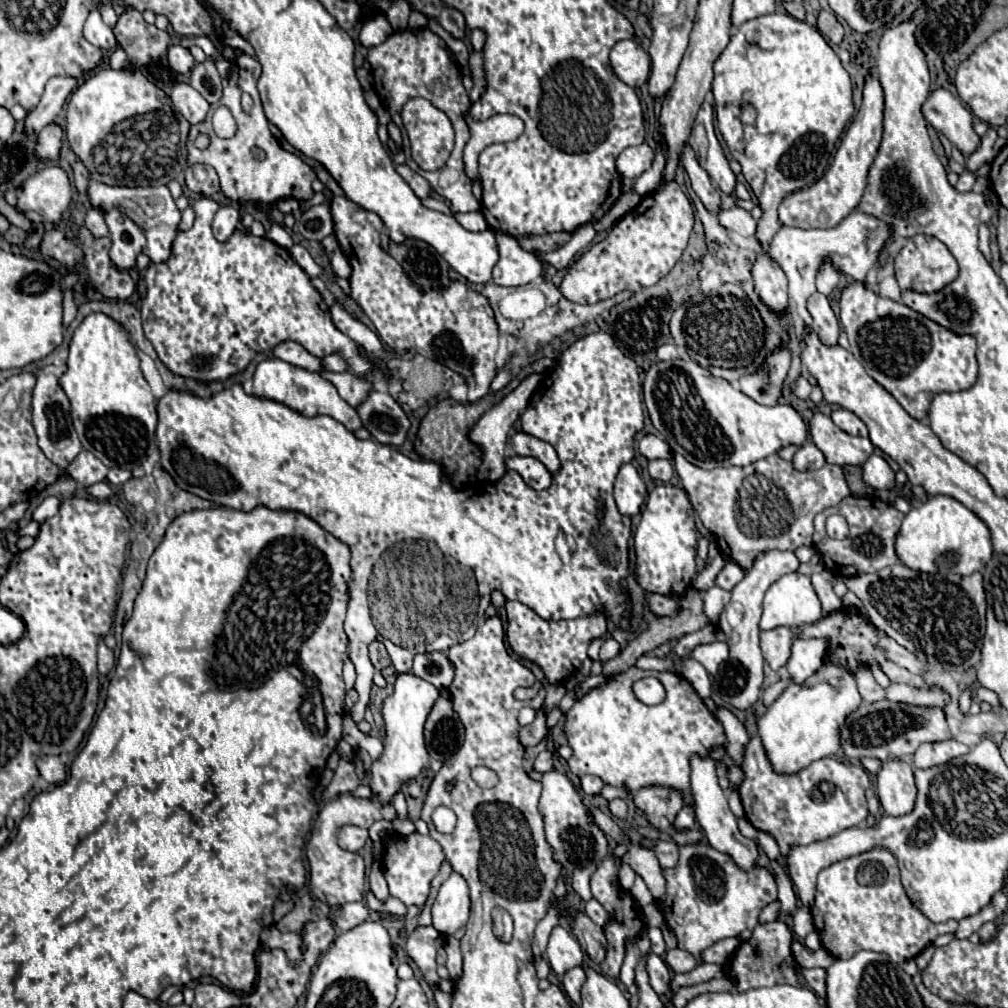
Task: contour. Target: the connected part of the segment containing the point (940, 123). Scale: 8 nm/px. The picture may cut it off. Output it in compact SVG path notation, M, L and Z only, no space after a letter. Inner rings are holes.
M935 89L923 105L923 115L965 157L969 157L971 153L975 153L979 149L981 137L973 131L971 113L949 91Z

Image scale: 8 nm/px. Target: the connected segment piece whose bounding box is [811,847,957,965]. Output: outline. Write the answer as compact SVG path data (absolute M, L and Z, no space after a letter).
M883 847L869 849L823 869L817 877L817 895L811 913L823 947L835 959L849 959L867 949L885 953L891 961L901 965L915 959L935 941L935 937L957 931L955 921L931 923L927 917L919 915L915 907L911 907L899 879L897 859Z

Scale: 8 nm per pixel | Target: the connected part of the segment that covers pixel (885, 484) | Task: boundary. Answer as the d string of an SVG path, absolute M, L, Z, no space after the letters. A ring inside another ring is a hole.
M871 455L863 465L863 481L873 489L889 489L895 483L895 473L879 455Z

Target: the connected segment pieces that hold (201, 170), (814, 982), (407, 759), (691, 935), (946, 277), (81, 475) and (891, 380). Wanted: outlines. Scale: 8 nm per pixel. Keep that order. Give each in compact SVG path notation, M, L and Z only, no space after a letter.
M191 165L185 171L185 183L193 193L211 197L219 191L219 177L211 165Z
M801 967L799 969L801 977L807 981L807 985L821 997L825 997L825 969L807 969Z
M407 673L407 675L399 675L395 681L395 691L393 695L389 695L383 703L383 721L385 721L385 749L381 753L379 759L375 759L371 763L371 789L373 789L373 801L379 803L393 803L393 797L401 791L403 785L411 783L421 771L423 767L427 767L429 763L429 753L425 749L425 739L423 739L423 725L425 719L433 707L433 703L437 701L439 691Z
M695 843L695 845L683 845L679 847L679 861L675 867L661 871L667 881L665 899L659 903L661 913L667 921L667 925L673 929L679 941L679 949L691 951L695 957L709 945L725 939L725 937L737 937L745 929L753 929L757 925L759 911L777 899L777 885L769 869L765 867L753 867L751 871L743 871L729 855L713 849L709 843Z
M915 235L907 239L905 247L895 257L895 275L901 289L913 289L921 293L939 291L939 287L945 287L947 283L951 283L957 273L959 273L959 267L957 267L955 257L939 239L929 237L929 235Z
M81 451L75 459L75 463L71 463L71 467L67 467L67 475L73 477L81 487L87 487L87 485L105 481L107 467L95 455L91 455L91 451Z
M851 281L849 285L843 287L839 307L841 307L839 319L851 343L849 351L865 367L865 371L903 405L903 409L911 417L923 421L927 417L927 407L931 399L939 391L961 391L971 387L971 383L975 383L975 375L977 375L975 339L971 339L969 335L963 335L963 337L955 335L945 327L939 327L937 323L923 319L923 315L919 315L917 311L901 303L895 303L887 297L881 297L875 291L867 289L865 283L857 283L857 281Z

